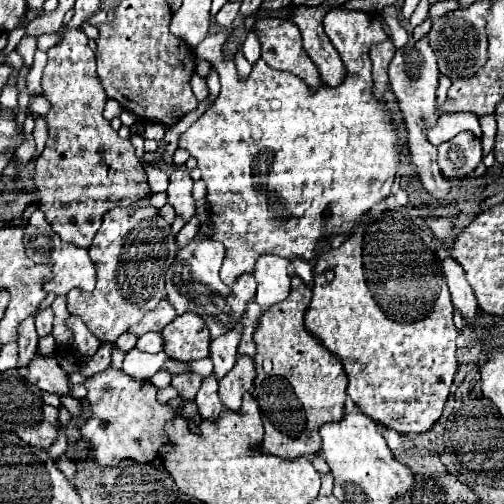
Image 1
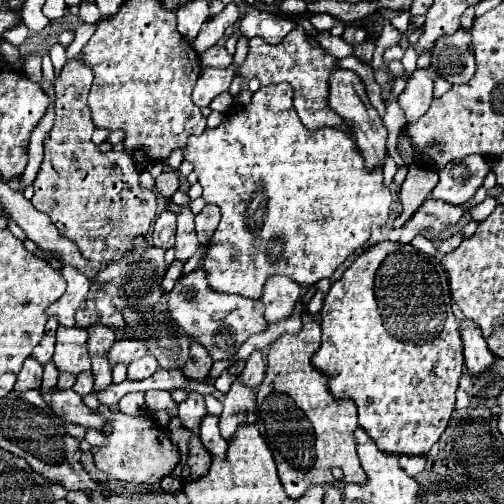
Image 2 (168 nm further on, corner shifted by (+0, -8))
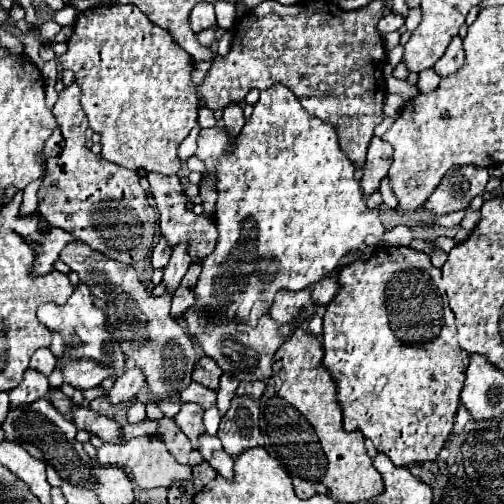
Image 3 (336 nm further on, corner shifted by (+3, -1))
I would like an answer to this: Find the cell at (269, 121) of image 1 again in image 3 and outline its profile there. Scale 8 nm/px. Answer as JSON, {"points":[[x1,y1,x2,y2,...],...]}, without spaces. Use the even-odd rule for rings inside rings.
{"points":[[282,83,260,91,252,117,238,135,230,135,226,127,202,129,196,157,204,163,204,173,214,173,218,191,214,215,218,241,214,253,202,261,202,273,194,289,198,303,214,317,256,325,258,317,268,313,278,289,298,291,322,281,342,257,360,249,368,235,384,235,378,209,368,209,354,175,356,167,340,149,336,127,308,115,296,95]]}

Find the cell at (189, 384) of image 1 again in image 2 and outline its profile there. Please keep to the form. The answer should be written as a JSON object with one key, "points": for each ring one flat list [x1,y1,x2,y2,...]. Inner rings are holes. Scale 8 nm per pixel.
{"points":[[189,392,189,398,179,404,179,416,177,418,181,420,183,428,187,428,193,434,197,434,205,414,207,414,207,410,205,410,203,396,197,394,197,392]]}

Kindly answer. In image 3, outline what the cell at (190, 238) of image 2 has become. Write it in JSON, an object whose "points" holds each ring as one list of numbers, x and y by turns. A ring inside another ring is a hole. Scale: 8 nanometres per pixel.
{"points":[[182,241,172,247,172,257,164,269,164,285,168,291,174,291,180,285,180,279,188,271,188,265,192,263,192,257,188,253,188,243]]}

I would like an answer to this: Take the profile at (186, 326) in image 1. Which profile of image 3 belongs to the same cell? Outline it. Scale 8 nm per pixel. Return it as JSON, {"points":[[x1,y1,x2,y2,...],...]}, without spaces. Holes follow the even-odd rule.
{"points":[[204,355,192,371,192,381,200,383,204,387,210,387,210,389,218,389,218,377,220,375,222,375,222,369,218,369,218,365,214,365,214,359]]}

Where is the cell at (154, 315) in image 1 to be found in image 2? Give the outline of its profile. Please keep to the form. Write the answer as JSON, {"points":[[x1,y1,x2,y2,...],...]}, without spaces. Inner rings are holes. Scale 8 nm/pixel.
{"points":[[119,340,119,342,115,342,111,348,109,348,109,352,107,352,107,360,109,360,109,364,111,366,115,366,115,364,125,364,125,366,129,366,133,360,137,360,137,358,141,358,141,356,145,356,147,354,147,348,145,348,145,340]]}

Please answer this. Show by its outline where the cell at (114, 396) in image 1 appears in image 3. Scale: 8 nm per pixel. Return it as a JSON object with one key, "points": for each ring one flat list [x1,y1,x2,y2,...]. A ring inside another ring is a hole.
{"points":[[156,435,136,437,136,439,130,439,126,443,106,443,98,449,98,461,100,461,100,465,112,465,112,467,126,469,126,473,132,477,132,481,142,489,170,487,174,481,192,479,190,465,180,465,174,459,174,455,166,449,164,441]]}

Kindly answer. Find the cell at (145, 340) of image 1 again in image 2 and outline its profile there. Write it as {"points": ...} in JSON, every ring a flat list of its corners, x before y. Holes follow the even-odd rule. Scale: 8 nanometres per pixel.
{"points":[[145,354,143,358,139,358,127,366,127,380,145,380,145,378,153,376,157,368,159,368,157,360,151,354]]}

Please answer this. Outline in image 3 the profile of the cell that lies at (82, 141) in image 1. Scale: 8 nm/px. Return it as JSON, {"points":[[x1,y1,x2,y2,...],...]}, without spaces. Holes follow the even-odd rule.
{"points":[[76,81,66,85,58,101,52,109,58,127,54,133,46,139,44,155,46,155,46,177,38,189,38,213,50,221,50,225,66,229,76,239,90,245,94,251,120,261,120,263,136,263,142,261,154,243,154,231,156,231,156,213,148,203,148,195,138,183,138,173,130,169,122,169,120,165,114,165,106,161,102,155,92,153,86,147,86,129,88,121,80,107,80,87]]}

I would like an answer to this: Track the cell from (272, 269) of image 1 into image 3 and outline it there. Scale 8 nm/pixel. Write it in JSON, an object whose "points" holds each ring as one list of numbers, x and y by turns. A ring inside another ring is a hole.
{"points":[[280,289,270,307,270,317,280,325,298,323,300,319,312,317,312,313,314,313,314,305,310,299,310,289,302,289,302,291]]}

